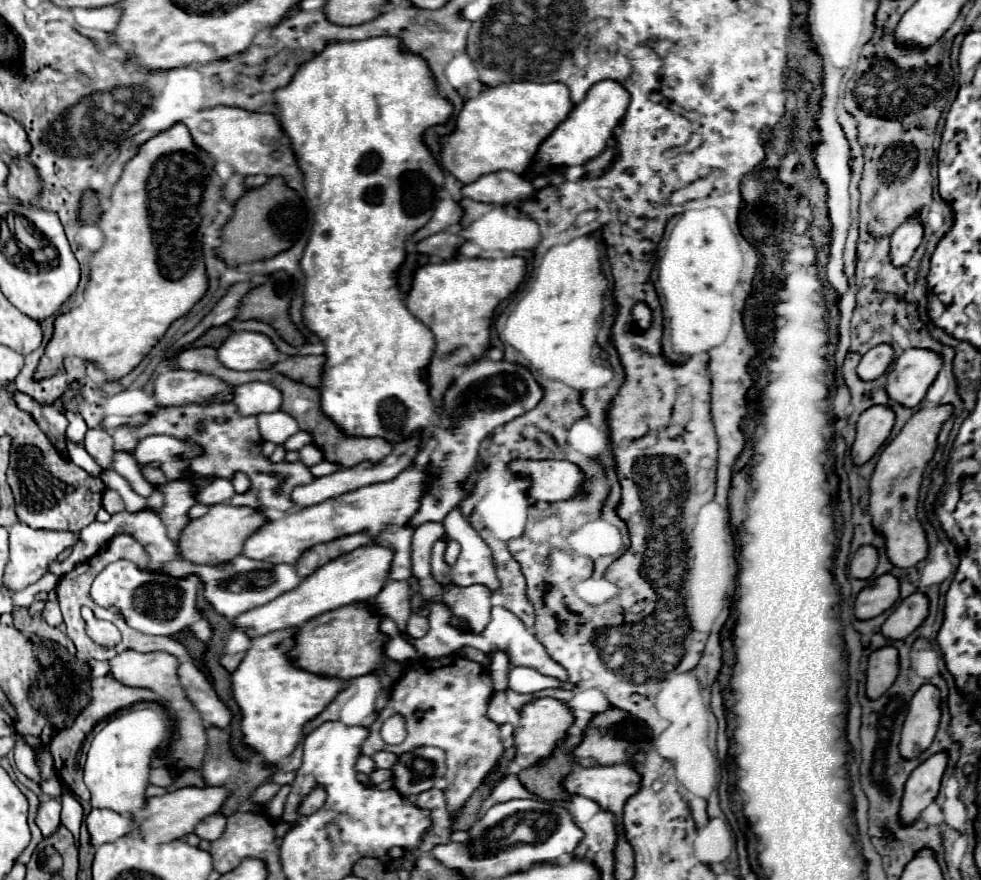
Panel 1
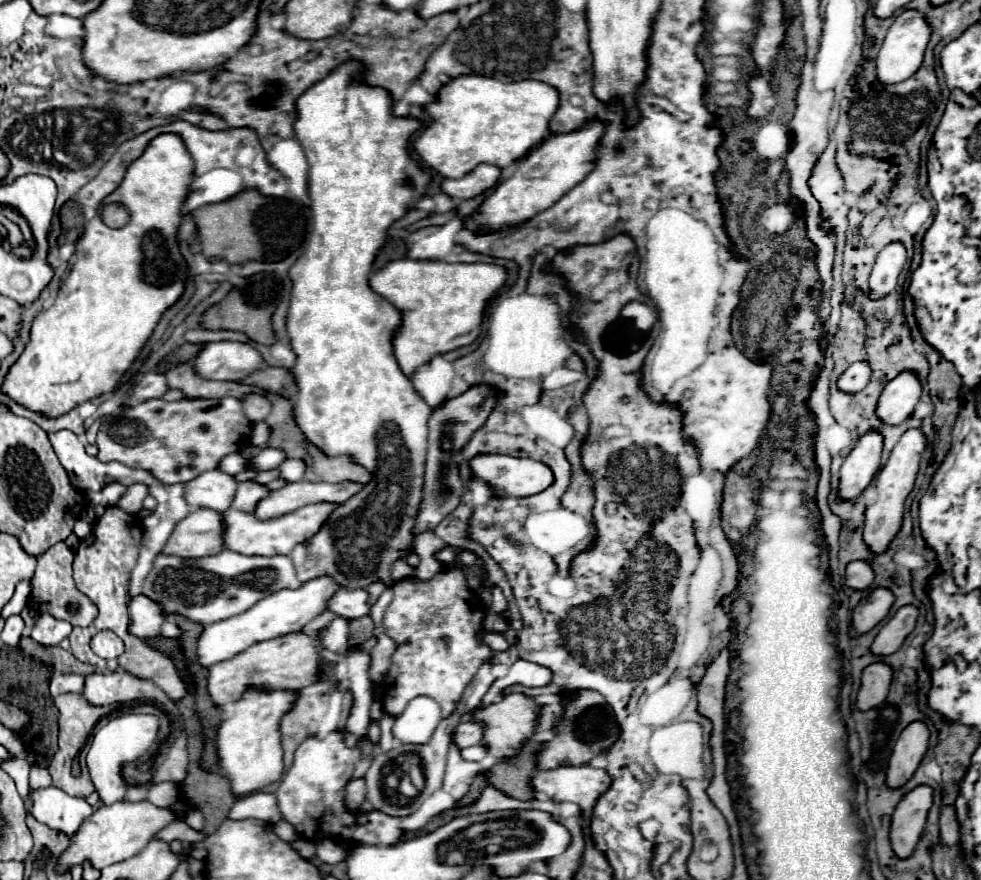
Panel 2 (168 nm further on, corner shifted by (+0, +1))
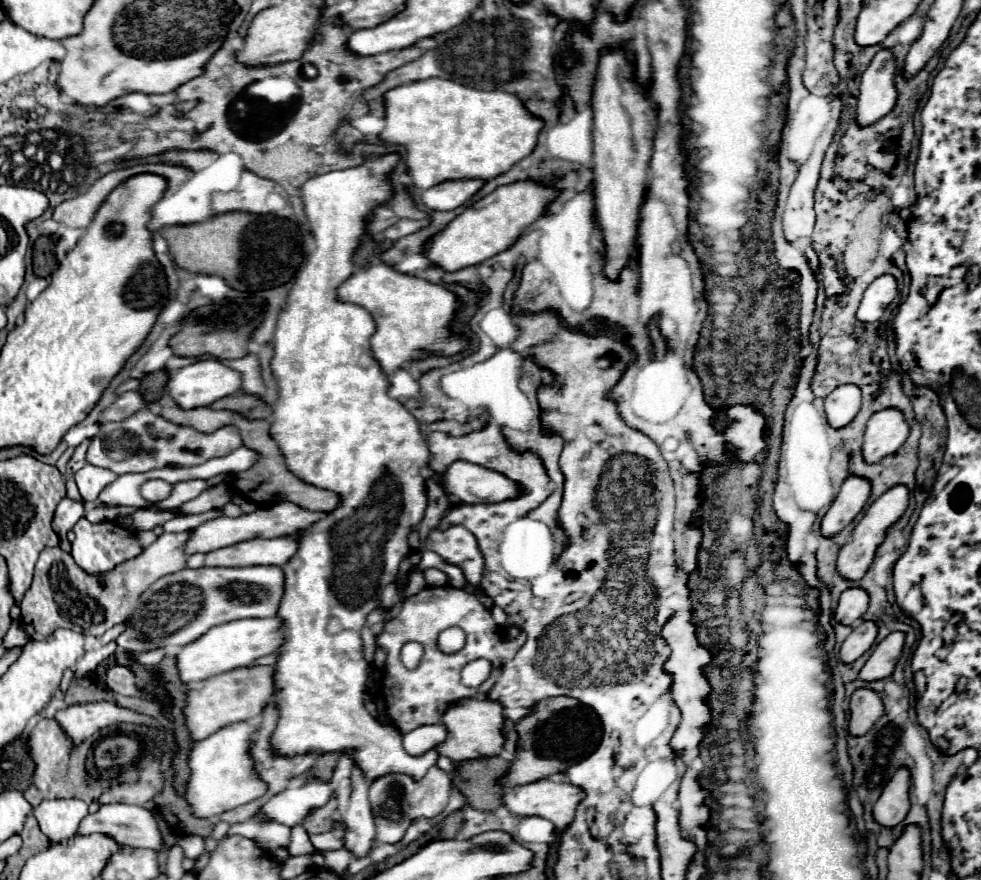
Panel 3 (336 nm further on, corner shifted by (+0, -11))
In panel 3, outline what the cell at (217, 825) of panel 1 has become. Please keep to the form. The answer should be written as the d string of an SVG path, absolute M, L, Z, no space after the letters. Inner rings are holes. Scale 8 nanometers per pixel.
M106 804L96 814L88 814L80 826L80 836L104 834L118 844L132 848L160 850L162 836L150 810L130 804Z

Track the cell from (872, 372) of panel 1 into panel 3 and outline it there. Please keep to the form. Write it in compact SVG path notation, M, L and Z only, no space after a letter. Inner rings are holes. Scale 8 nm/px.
M846 384L846 386L838 386L828 398L826 398L826 416L828 416L828 424L832 428L844 428L848 426L858 410L860 410L860 400L862 400L862 392L860 388L856 388L854 384Z

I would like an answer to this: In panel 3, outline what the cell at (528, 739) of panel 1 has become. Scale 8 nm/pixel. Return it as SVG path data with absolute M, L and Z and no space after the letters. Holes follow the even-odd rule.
M476 698L456 700L446 708L446 712L440 718L440 724L446 728L446 740L436 746L436 752L454 762L494 756L502 750L504 738L500 730L504 724L504 714L502 706L496 704L494 700L476 700Z

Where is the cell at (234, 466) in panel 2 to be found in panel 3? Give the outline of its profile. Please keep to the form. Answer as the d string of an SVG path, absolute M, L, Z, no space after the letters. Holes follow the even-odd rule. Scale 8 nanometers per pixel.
M190 480L190 482L180 482L172 486L172 492L168 498L160 500L160 502L152 502L152 508L164 508L164 510L174 510L180 504L198 498L206 488L210 488L210 484L206 480Z

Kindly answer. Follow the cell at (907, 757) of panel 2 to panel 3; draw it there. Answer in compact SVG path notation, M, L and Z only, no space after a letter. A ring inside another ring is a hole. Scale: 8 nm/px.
M900 768L896 776L892 776L892 780L886 784L882 796L872 808L872 816L880 826L892 828L906 818L910 810L908 788L910 788L910 774L906 768Z

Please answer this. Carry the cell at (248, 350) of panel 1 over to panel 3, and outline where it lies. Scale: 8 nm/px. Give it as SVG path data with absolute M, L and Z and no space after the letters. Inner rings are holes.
M200 360L200 362L190 364L188 368L174 370L166 382L166 394L174 400L174 404L178 408L192 410L192 408L200 408L200 406L210 406L218 398L238 392L240 386L242 386L242 376L236 370L220 364L218 360Z

